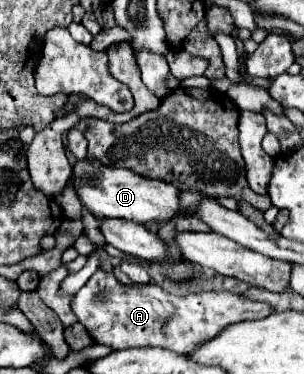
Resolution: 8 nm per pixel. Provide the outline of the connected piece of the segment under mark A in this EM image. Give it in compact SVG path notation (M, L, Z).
M97 269L75 295L73 311L77 319L87 327L95 343L113 349L165 347L177 353L195 351L233 323L247 319L265 319L267 315L275 313L269 303L251 301L245 295L231 291L191 293L185 297L177 297L157 285L125 287L115 279L113 273L105 273L101 269Z

